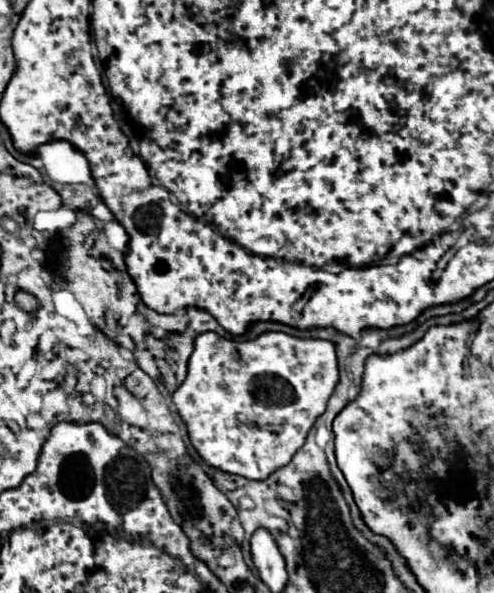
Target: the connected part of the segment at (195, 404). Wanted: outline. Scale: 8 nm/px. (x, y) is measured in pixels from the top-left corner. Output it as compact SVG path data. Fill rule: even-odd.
M205 332L205 334L201 334L201 336L195 338L195 350L193 350L193 354L191 354L191 358L189 358L187 378L185 378L185 382L175 390L173 402L175 402L175 406L177 406L177 412L181 414L181 418L183 418L185 424L187 424L191 444L197 448L197 452L203 456L203 460L205 460L207 464L211 464L213 468L219 468L219 470L223 470L223 472L229 472L229 474L245 476L245 478L249 478L249 480L265 480L265 478L269 478L275 470L287 466L287 464L291 462L291 458L295 456L295 452L305 444L307 434L309 434L309 430L313 428L315 420L325 412L327 402L329 402L329 396L333 394L333 390L335 390L335 386L337 386L337 380L339 380L337 354L335 354L335 344L329 342L329 340L313 340L313 338L301 340L301 338L295 338L295 336L281 334L281 332L267 332L267 334L261 334L261 336L255 338L255 340L235 342L235 340L229 340L229 338L223 338L223 336L215 334L215 332Z

